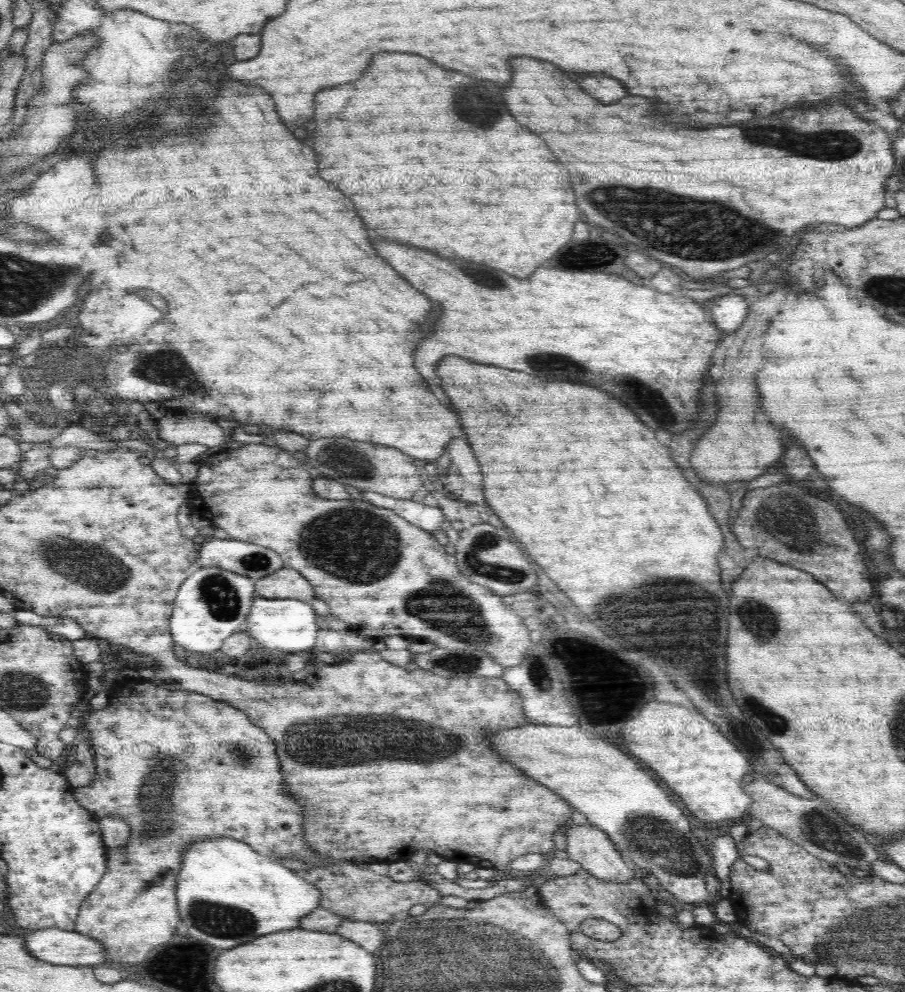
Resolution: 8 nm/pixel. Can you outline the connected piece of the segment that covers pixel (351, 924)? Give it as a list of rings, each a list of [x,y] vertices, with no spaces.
[[[346,919],[334,933],[356,942],[358,946],[364,947],[364,950],[368,952],[378,950],[384,942],[384,931],[380,929],[377,923]]]

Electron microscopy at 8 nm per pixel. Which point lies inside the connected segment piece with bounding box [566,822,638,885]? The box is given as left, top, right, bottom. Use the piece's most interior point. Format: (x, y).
(588, 845)

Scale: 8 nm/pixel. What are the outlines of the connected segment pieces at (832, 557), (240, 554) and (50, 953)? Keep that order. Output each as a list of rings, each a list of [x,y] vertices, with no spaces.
[[[777,484],[746,492],[737,511],[733,534],[744,548],[756,549],[759,556],[810,572],[842,600],[868,602],[872,596],[874,586],[868,578],[860,546],[844,516],[832,504],[812,496],[806,488]]]
[[[212,539],[204,543],[197,553],[197,559],[188,572],[217,566],[255,581],[286,566],[276,551],[235,539]]]
[[[56,927],[34,930],[24,935],[24,943],[34,957],[53,965],[104,965],[106,949],[88,935]]]

